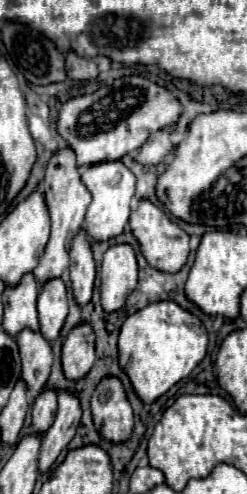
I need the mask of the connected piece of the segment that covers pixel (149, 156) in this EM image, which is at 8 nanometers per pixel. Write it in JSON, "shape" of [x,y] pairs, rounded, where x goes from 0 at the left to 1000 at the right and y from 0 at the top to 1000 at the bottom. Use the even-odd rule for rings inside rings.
{"shape":[[[656,261],[656,265],[599,277],[599,285],[559,306],[551,326],[583,330],[583,334],[640,334],[680,314],[696,314],[704,302],[713,302],[713,289],[688,281],[688,269],[672,261]]]}

